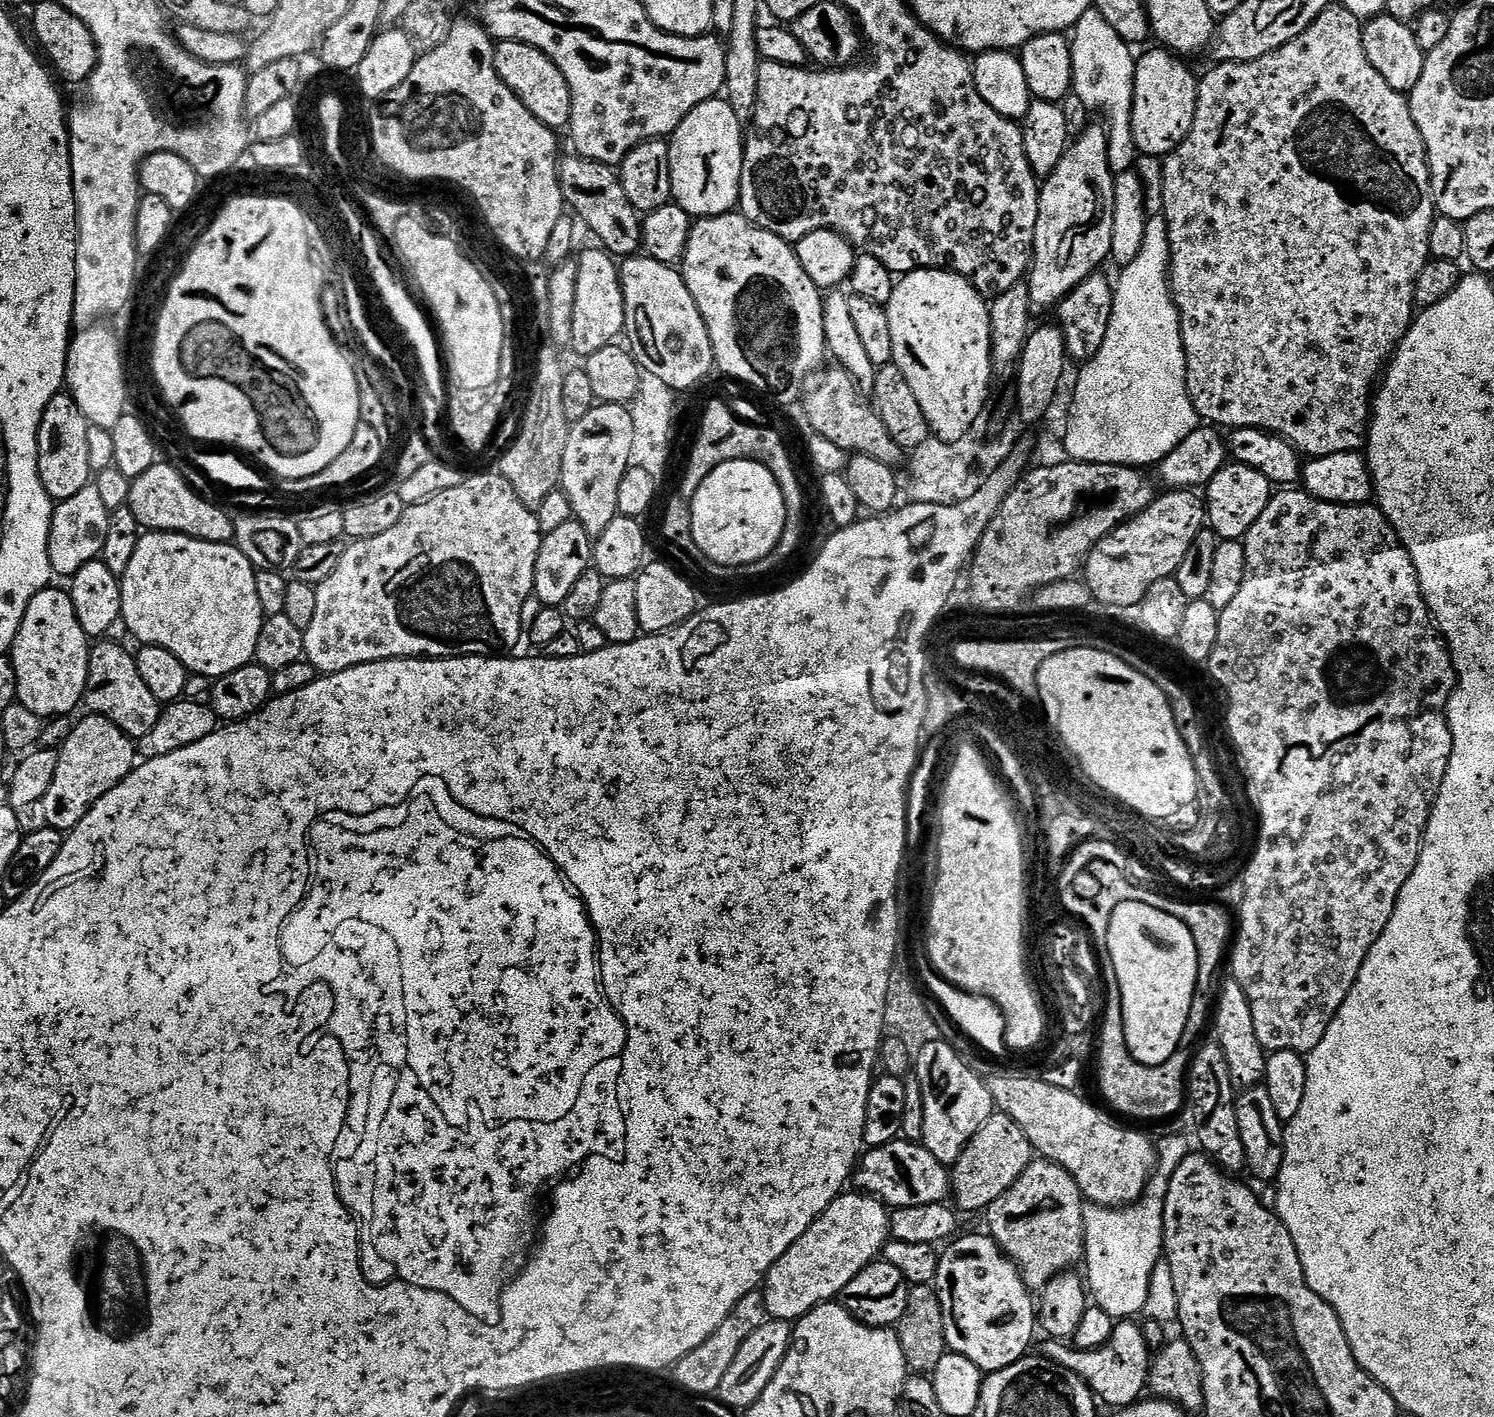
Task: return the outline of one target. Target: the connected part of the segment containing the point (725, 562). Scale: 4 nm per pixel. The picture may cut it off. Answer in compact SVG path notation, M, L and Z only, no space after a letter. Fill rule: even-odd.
M757 460L722 462L722 466L715 468L706 478L706 482L698 486L696 493L690 497L690 504L690 527L698 550L702 550L706 558L733 570L746 570L754 562L770 555L778 546L778 542L783 540L788 527L788 507L782 490L772 471Z

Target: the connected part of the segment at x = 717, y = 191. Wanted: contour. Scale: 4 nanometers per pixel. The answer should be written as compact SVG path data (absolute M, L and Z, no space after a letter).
M713 98L694 106L670 137L672 199L693 218L721 216L740 202L745 129L727 99Z

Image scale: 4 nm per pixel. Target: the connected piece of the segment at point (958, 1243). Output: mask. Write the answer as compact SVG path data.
M987 1234L981 1236L964 1236L961 1240L953 1239L947 1245L948 1249L940 1252L940 1261L938 1262L938 1274L934 1281L934 1287L938 1298L942 1302L942 1318L946 1322L946 1342L951 1351L957 1352L960 1356L970 1358L970 1362L974 1362L974 1366L978 1366L981 1372L987 1374L989 1372L997 1372L998 1370L1006 1370L1006 1366L1014 1366L1014 1362L1025 1359L1029 1355L1028 1347L1032 1344L1036 1332L1038 1336L1038 1308L1034 1303L1033 1293L1024 1285L1024 1280L1020 1277L1020 1271L1015 1264L1009 1260L1008 1255L996 1245L995 1240Z

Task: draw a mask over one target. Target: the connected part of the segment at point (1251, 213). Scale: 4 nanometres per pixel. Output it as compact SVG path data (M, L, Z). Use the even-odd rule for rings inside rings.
M1338 2L1329 3L1328 8L1313 22L1298 38L1286 42L1278 50L1266 54L1257 60L1233 64L1220 62L1209 70L1205 76L1198 80L1196 94L1196 117L1192 123L1190 134L1186 134L1177 148L1169 156L1163 157L1164 172L1164 209L1163 218L1168 224L1168 237L1170 238L1170 250L1172 262L1170 265L1170 291L1176 308L1180 311L1180 333L1184 343L1184 357L1188 367L1187 391L1192 399L1192 405L1196 408L1196 415L1201 421L1212 426L1219 426L1224 430L1237 428L1265 428L1267 432L1284 437L1297 448L1305 457L1315 458L1326 454L1338 454L1339 452L1360 452L1365 447L1368 439L1368 425L1370 423L1370 397L1374 392L1374 385L1381 379L1390 357L1396 351L1396 345L1408 332L1414 319L1416 299L1414 290L1418 282L1418 274L1428 265L1430 259L1430 230L1438 215L1436 203L1432 197L1432 175L1428 169L1428 151L1424 149L1422 134L1412 117L1412 111L1408 105L1408 96L1405 93L1394 90L1378 70L1366 58L1364 49L1364 29L1362 22L1350 10L1346 10Z

